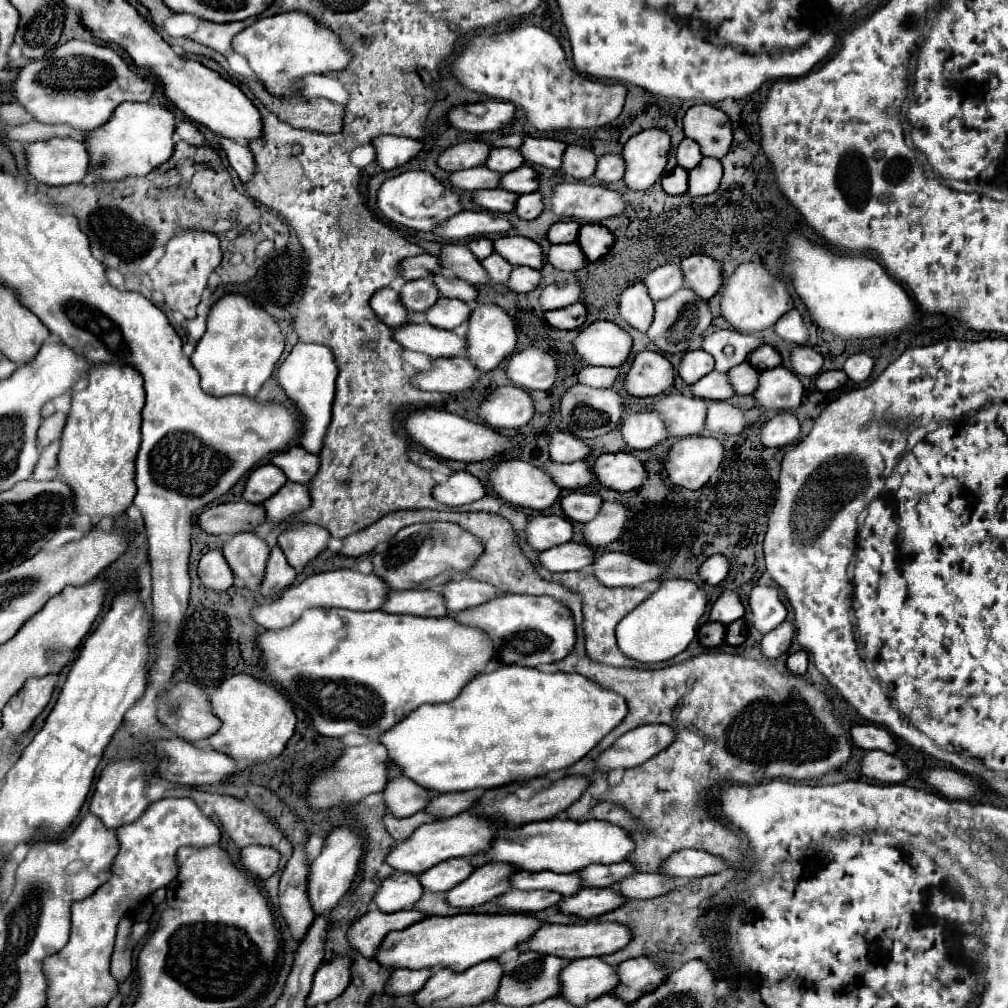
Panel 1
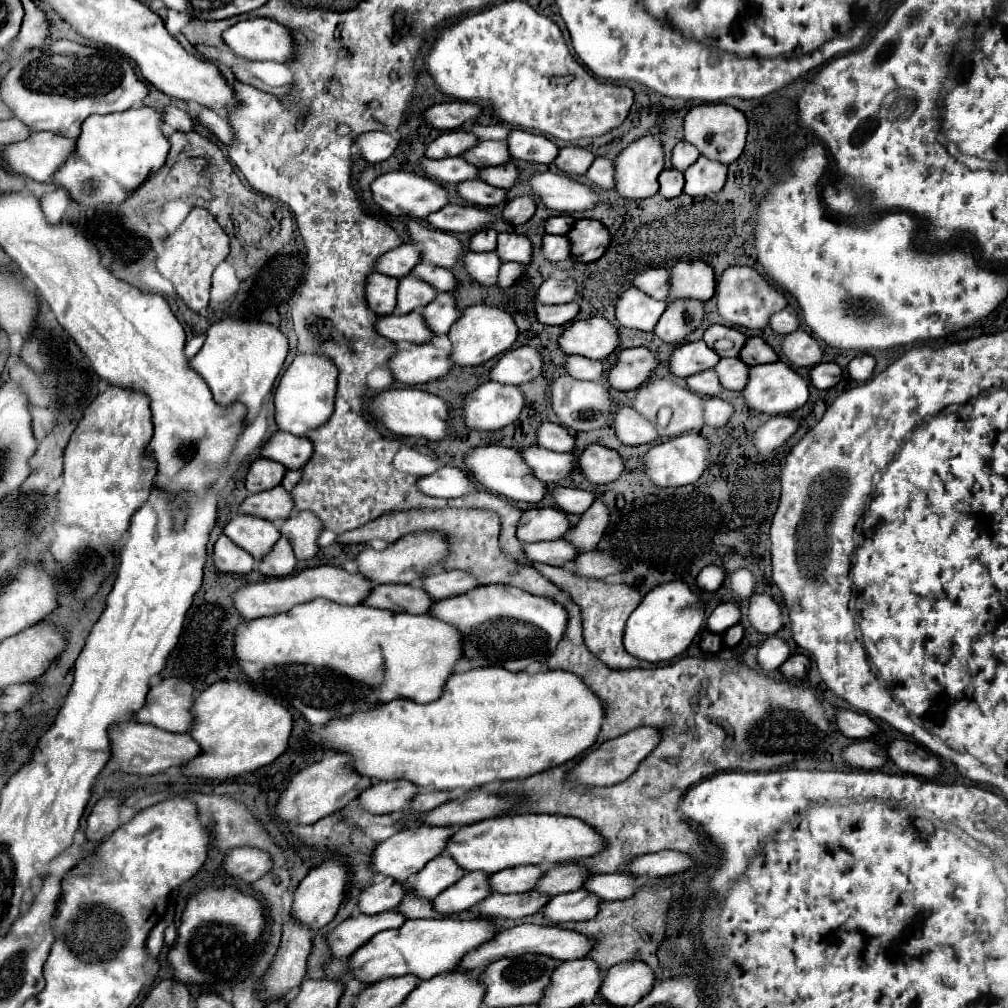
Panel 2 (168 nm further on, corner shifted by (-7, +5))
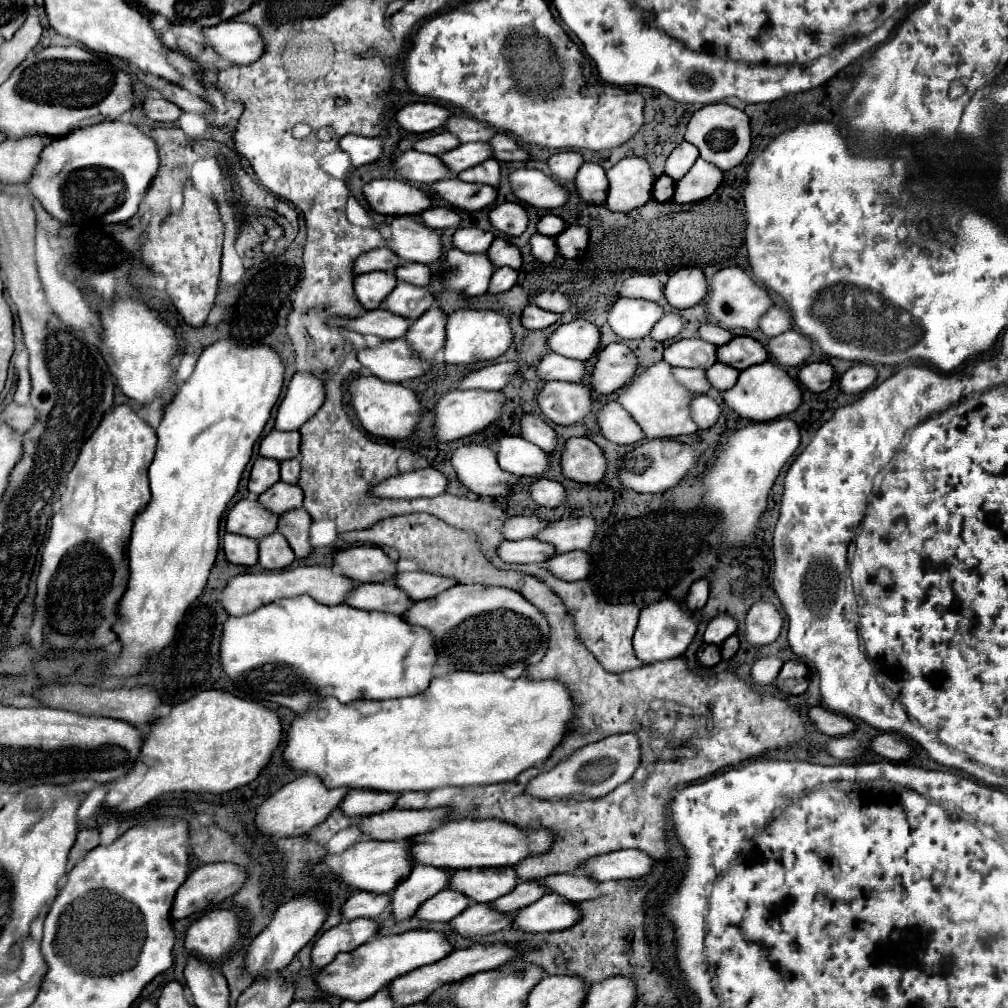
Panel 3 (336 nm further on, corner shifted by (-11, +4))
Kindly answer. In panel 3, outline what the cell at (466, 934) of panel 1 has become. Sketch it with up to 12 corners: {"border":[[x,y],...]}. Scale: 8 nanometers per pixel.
{"border":[[410,930],[338,954],[316,972],[326,996],[362,1002],[442,960],[442,932]]}

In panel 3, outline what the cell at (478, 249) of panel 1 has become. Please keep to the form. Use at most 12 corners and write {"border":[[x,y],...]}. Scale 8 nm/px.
{"border":[[458,228],[452,236],[464,252],[486,252],[492,232],[480,228]]}

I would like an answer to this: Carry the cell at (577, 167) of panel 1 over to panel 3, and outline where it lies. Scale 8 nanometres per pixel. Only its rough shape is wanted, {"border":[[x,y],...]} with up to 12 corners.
{"border":[[558,152],[548,160],[552,176],[572,182],[584,160],[578,152]]}

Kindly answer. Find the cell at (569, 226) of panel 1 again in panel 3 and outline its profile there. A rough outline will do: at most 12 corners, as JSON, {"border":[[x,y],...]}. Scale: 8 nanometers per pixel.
{"border":[[546,214],[538,220],[540,234],[556,238],[566,228],[562,218]]}

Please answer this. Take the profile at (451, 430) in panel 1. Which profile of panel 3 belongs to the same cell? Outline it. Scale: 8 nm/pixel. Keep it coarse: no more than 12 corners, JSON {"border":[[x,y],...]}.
{"border":[[376,376],[348,384],[368,434],[402,440],[422,408],[402,384]]}

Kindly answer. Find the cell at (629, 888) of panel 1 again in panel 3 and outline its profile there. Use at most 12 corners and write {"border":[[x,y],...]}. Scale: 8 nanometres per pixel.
{"border":[[552,874],[536,882],[566,900],[598,898],[598,884],[588,876]]}

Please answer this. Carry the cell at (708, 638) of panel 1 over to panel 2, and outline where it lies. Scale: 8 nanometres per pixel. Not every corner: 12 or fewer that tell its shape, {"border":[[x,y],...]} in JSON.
{"border":[[704,629],[700,649],[718,653],[722,649],[722,635]]}

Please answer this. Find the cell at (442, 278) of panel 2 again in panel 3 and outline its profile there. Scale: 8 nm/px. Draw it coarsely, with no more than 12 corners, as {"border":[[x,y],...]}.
{"border":[[400,264],[392,272],[398,280],[428,286],[426,264]]}

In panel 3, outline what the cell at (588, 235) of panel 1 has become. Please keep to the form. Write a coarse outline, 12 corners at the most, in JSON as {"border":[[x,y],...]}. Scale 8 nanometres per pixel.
{"border":[[568,226],[556,236],[558,254],[580,258],[588,246],[584,226]]}

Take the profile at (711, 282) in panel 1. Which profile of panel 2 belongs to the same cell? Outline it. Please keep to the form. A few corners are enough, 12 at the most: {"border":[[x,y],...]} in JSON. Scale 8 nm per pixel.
{"border":[[704,259],[672,267],[670,299],[708,301],[716,287]]}

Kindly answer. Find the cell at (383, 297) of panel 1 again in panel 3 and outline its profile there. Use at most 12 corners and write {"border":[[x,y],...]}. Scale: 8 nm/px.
{"border":[[392,272],[354,278],[354,294],[364,310],[380,308],[396,286]]}

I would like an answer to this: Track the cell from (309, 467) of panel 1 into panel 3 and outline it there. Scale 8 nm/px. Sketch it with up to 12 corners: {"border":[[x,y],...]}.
{"border":[[272,430],[260,456],[288,460],[300,452],[300,432]]}

